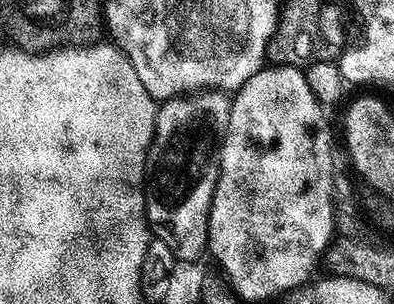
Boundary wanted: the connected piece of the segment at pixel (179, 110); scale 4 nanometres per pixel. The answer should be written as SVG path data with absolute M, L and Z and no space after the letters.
M203 91L195 95L183 95L174 97L171 101L164 101L158 105L158 118L154 124L154 138L150 141L150 151L146 155L146 176L144 188L146 191L146 222L150 225L150 232L155 238L164 243L173 251L179 262L194 261L201 253L205 254L208 249L208 219L212 207L212 195L216 191L218 182L218 150L222 144L222 135L226 127L226 121L230 118L231 98L220 91Z

